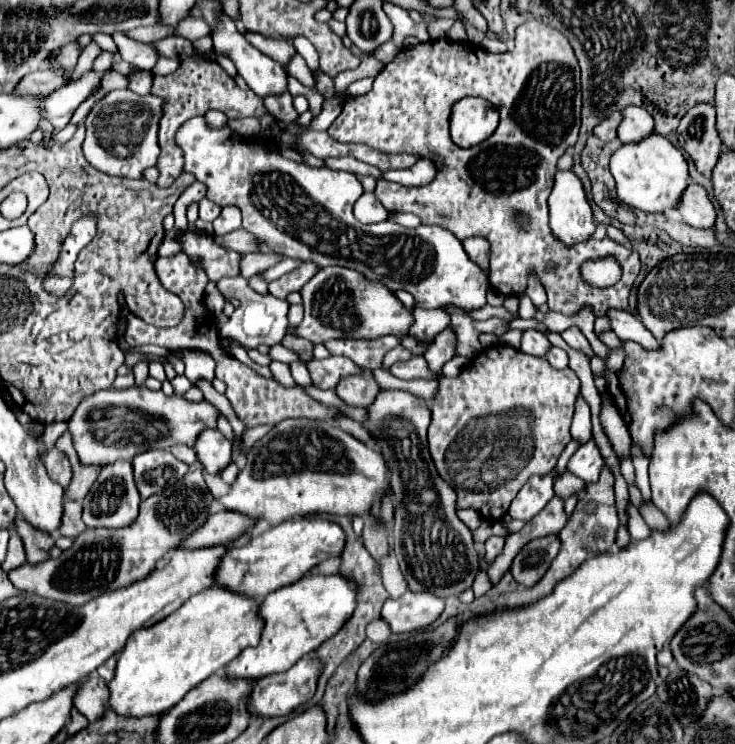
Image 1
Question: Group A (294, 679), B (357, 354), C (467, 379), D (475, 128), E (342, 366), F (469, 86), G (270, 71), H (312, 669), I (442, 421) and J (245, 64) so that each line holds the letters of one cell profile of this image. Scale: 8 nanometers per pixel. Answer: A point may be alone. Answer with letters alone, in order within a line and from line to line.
A H
B
C I
D
E
F
G J

